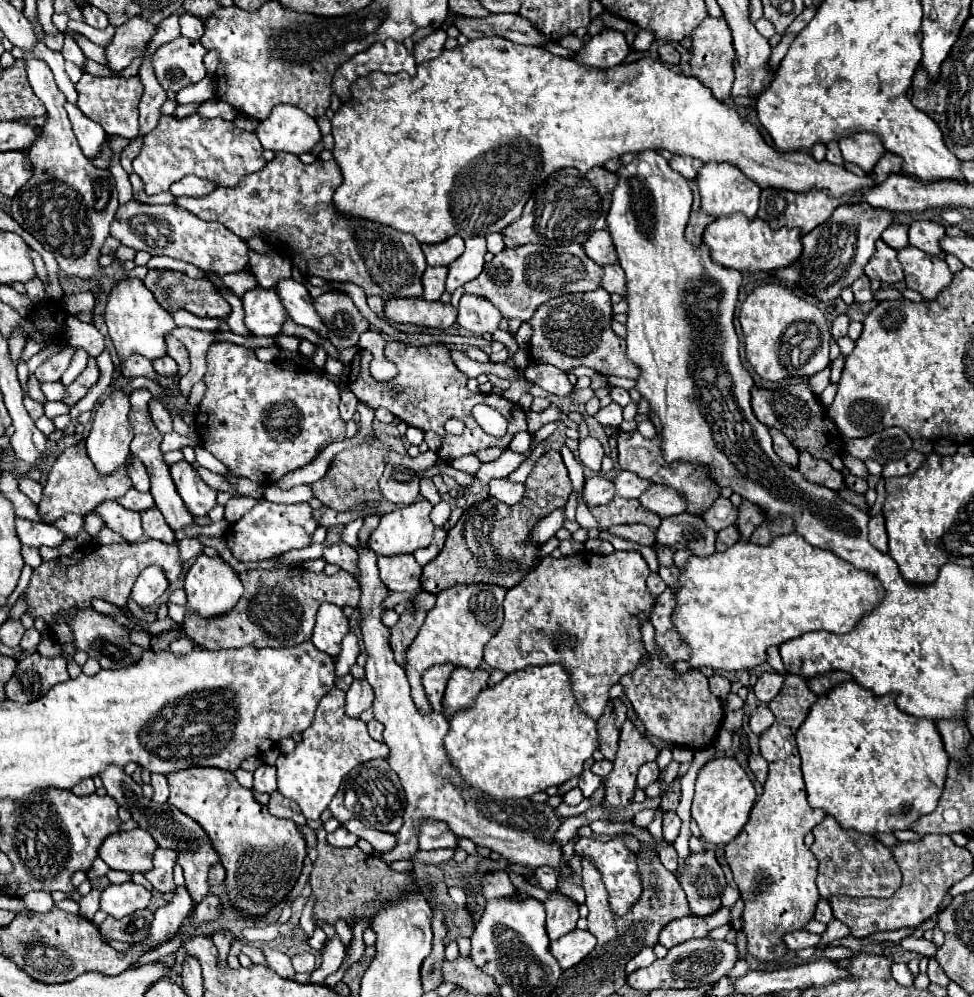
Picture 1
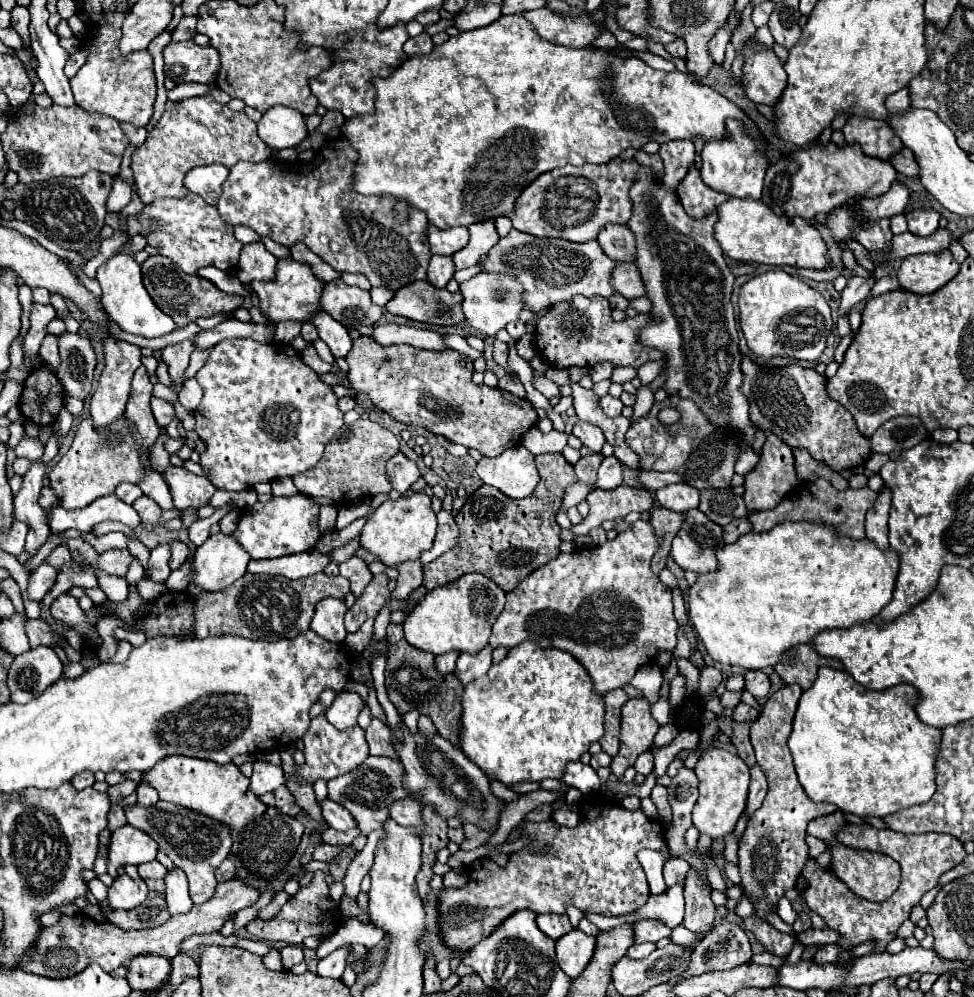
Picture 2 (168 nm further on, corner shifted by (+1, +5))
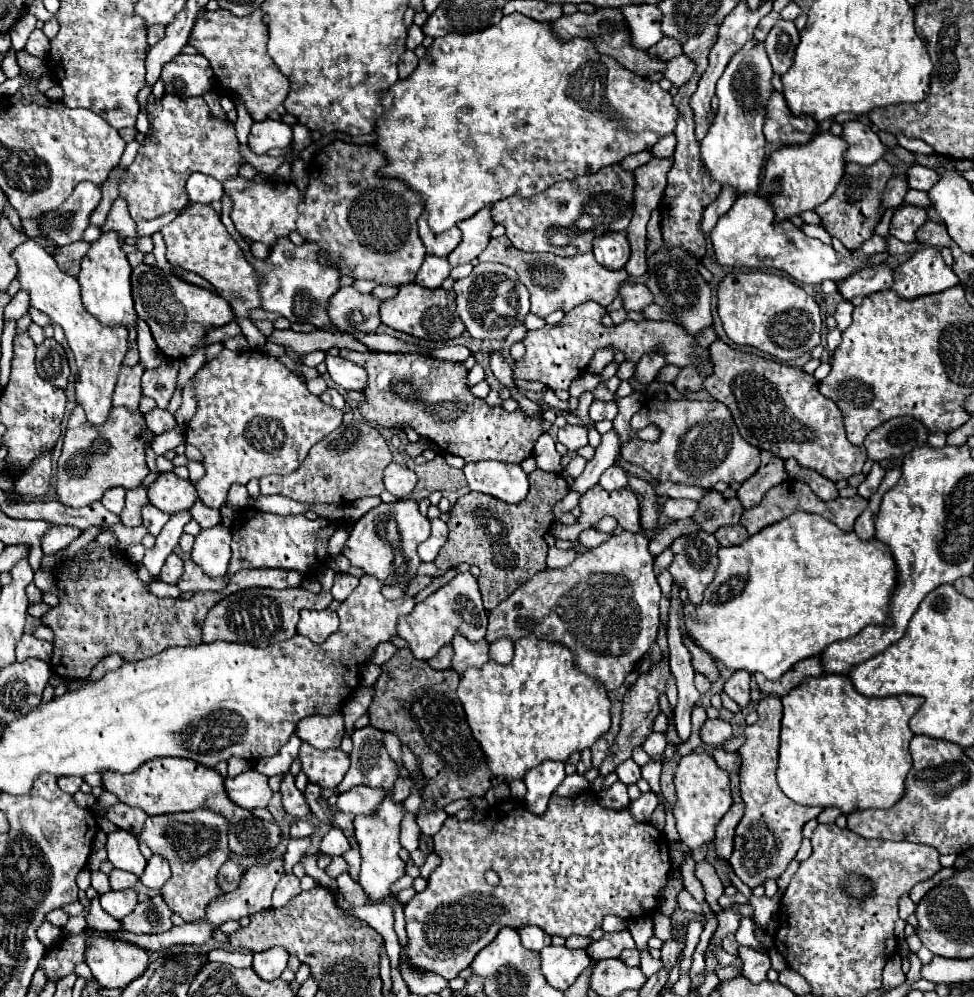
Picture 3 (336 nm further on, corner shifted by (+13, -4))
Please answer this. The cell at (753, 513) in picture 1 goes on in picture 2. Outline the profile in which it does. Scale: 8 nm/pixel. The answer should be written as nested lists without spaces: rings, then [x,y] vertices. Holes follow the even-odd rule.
[[[774,434],[766,436],[766,442],[762,446],[762,454],[760,454],[760,462],[756,464],[756,468],[746,476],[744,482],[744,502],[748,506],[748,510],[770,510],[774,508],[782,496],[786,496],[794,486],[798,484],[796,480],[796,470],[794,470],[794,456],[792,456],[792,448],[782,444],[782,440],[778,440]]]

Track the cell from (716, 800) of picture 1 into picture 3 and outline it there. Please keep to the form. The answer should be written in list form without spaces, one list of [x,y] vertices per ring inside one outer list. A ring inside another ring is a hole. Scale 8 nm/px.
[[[690,753],[682,757],[674,775],[674,785],[676,785],[676,795],[678,795],[674,817],[676,817],[676,827],[678,827],[682,843],[688,845],[690,849],[696,849],[704,843],[714,841],[716,825],[718,821],[722,821],[722,817],[732,805],[728,771],[718,767],[714,757],[708,753]]]

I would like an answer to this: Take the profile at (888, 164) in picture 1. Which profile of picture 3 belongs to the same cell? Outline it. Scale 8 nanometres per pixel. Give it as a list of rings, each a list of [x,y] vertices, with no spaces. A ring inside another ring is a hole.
[[[912,165],[908,171],[906,171],[906,179],[908,179],[908,185],[910,189],[920,189],[920,191],[928,191],[934,183],[936,183],[936,173],[924,165]]]

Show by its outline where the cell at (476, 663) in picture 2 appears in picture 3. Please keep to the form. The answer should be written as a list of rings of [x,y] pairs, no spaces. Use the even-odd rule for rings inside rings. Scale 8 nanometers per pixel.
[[[456,635],[452,639],[452,647],[454,647],[454,657],[452,657],[452,669],[462,675],[468,667],[478,667],[484,665],[488,661],[488,641],[468,641],[462,635]]]

